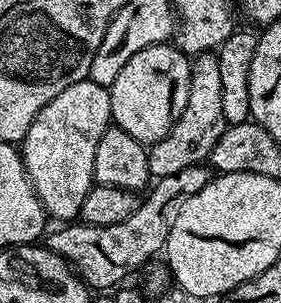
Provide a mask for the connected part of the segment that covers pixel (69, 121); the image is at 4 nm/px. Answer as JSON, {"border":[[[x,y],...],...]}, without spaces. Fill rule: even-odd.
{"border":[[[90,79],[73,83],[73,87],[65,87],[57,99],[49,99],[49,103],[41,107],[29,131],[23,136],[21,152],[27,177],[31,180],[33,191],[41,199],[48,218],[55,220],[56,217],[59,223],[71,223],[78,218],[81,203],[85,203],[85,195],[89,195],[91,186],[95,184],[93,158],[97,155],[97,143],[101,143],[101,135],[105,135],[111,124],[110,88]]]}

